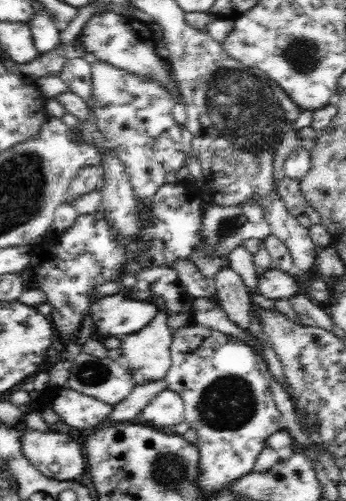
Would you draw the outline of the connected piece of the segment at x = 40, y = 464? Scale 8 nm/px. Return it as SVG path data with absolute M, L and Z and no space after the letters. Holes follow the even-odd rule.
M23 429L19 437L23 455L47 477L57 481L79 481L87 471L87 459L83 459L81 445L71 435L49 433L37 429ZM49 463L59 463L59 473L47 469Z

